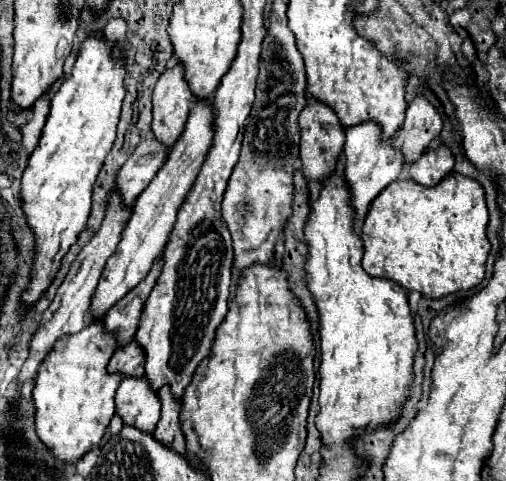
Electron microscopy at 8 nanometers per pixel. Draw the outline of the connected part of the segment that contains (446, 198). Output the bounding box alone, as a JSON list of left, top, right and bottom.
[362,144,490,298]

